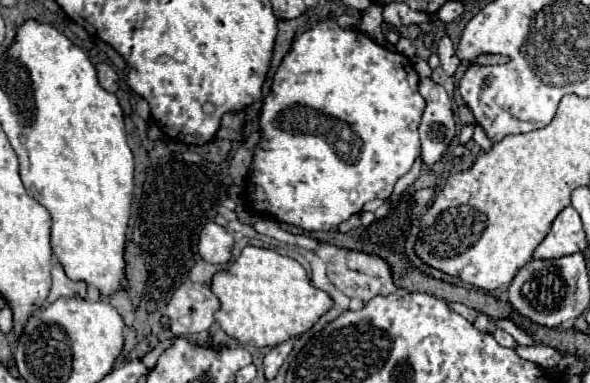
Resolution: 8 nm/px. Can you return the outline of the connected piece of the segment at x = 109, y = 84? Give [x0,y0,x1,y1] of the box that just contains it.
[97,64,117,92]

